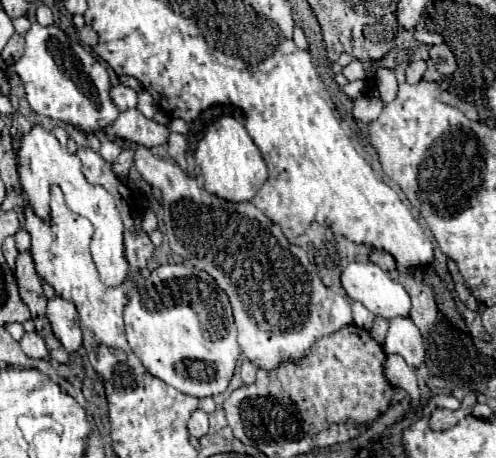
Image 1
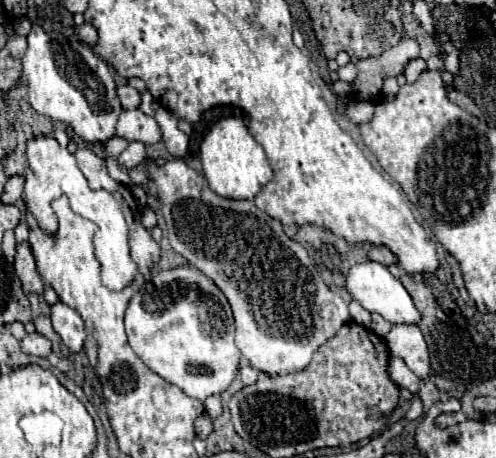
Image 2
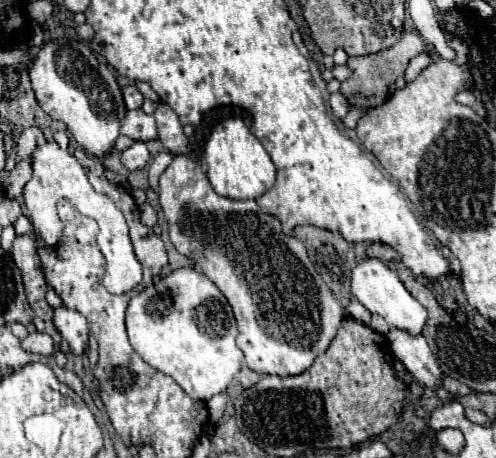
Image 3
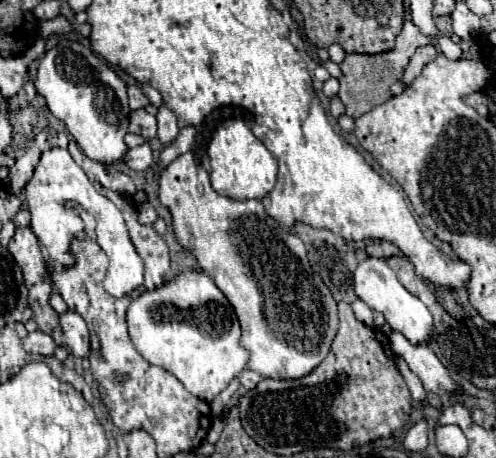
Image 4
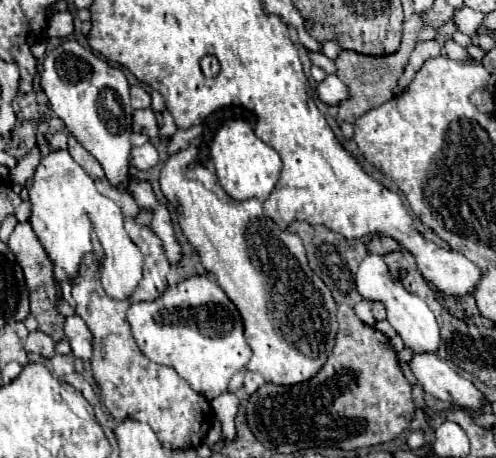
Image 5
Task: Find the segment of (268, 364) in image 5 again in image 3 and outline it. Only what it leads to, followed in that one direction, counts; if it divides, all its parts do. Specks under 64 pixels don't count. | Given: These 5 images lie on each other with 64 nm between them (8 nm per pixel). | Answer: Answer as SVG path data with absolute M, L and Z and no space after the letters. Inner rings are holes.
M176 156L174 162L162 172L158 196L168 220L170 242L174 248L188 256L230 302L238 322L236 344L244 352L246 364L258 374L276 376L292 376L308 370L312 360L324 352L324 348L328 348L336 336L346 310L316 272L304 244L298 238L286 236L280 220L260 212L254 200L232 200L218 196L200 166L188 156Z

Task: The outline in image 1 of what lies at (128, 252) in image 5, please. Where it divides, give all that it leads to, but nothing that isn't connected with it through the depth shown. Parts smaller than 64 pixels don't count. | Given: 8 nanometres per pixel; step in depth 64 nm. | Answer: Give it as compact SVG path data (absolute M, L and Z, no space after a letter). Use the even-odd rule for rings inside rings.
M32 126L28 134L22 136L20 140L20 150L18 150L18 174L20 174L20 184L22 192L26 192L30 206L40 218L48 218L48 202L50 202L50 186L58 184L66 196L66 206L72 212L78 212L80 216L92 220L94 234L92 234L92 256L94 264L100 272L100 278L106 286L116 286L120 284L126 274L128 274L128 264L124 260L124 242L122 242L122 220L120 212L114 204L112 194L102 188L90 184L84 174L82 174L82 162L76 154L70 154L66 148L60 146L54 134L44 130L42 126Z

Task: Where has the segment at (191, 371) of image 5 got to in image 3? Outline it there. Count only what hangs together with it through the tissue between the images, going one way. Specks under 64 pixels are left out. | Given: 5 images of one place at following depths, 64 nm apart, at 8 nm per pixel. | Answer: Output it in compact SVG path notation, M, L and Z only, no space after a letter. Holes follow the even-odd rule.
M178 268L136 294L126 310L126 330L134 352L152 368L174 378L194 400L206 402L224 392L244 362L244 354L234 342L238 328L228 300L196 268Z

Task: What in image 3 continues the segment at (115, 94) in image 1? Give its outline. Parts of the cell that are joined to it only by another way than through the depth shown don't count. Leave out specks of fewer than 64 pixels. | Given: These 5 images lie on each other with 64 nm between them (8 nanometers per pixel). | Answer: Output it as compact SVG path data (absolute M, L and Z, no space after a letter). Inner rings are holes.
M126 86L126 88L122 88L122 94L124 94L124 102L126 102L126 108L128 108L128 110L140 108L142 102L144 102L144 96L138 92L136 86Z

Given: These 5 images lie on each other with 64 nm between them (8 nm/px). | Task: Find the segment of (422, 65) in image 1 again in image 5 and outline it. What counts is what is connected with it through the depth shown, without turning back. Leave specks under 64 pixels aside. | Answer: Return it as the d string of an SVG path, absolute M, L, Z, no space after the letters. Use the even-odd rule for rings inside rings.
M428 40L428 42L416 44L416 48L414 48L414 52L412 52L412 56L410 56L410 62L408 62L408 66L406 66L406 70L404 70L404 74L400 76L400 80L398 80L398 86L400 86L402 90L406 90L408 84L412 82L414 74L422 68L422 64L424 64L426 60L430 60L430 58L440 56L440 52L442 52L442 46L440 46L436 40Z

